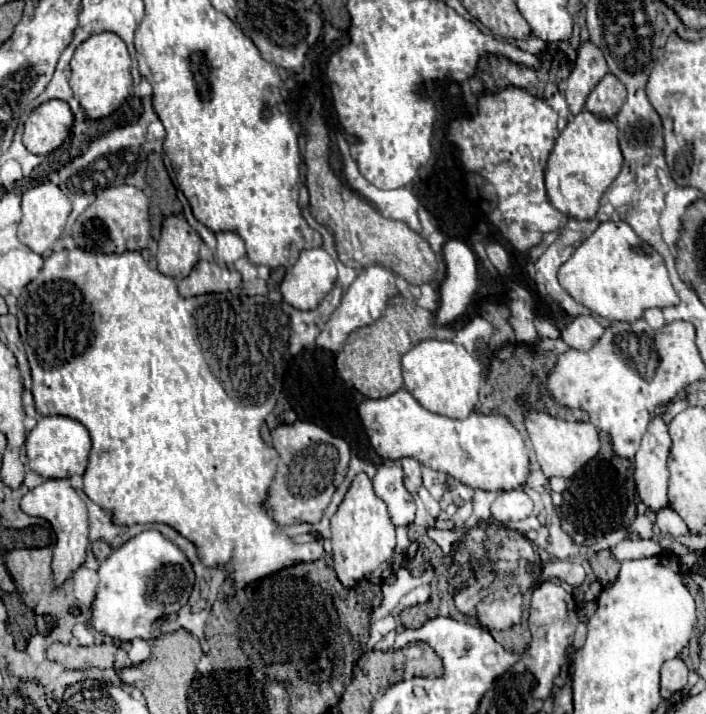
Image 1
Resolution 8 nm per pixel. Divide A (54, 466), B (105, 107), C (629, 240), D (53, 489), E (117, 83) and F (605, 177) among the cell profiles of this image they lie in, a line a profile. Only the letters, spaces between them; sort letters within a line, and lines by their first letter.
A
B E
C
D
F

